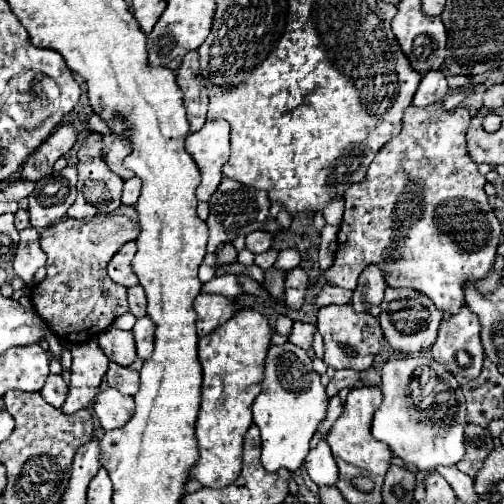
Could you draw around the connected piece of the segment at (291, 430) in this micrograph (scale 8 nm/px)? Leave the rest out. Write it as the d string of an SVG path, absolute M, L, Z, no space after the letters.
M292 343L270 345L260 387L262 391L254 399L252 413L262 435L262 465L266 471L278 471L282 467L296 471L310 451L310 439L326 417L326 389L308 353Z

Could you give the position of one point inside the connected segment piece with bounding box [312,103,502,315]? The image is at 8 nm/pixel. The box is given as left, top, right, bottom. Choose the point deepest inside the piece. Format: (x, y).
(421, 214)

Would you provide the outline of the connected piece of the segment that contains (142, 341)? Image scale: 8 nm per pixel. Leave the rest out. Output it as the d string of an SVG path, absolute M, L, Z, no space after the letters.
M142 317L136 321L134 325L134 335L136 335L136 349L138 349L138 357L142 357L144 361L152 357L152 349L154 349L154 333L156 333L156 325L154 321L150 321L150 317Z

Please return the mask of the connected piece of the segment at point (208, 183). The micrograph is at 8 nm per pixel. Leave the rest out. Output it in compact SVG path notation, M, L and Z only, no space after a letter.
M222 119L206 121L200 131L186 137L186 151L192 155L202 173L196 197L200 201L208 201L222 181L220 169L230 157L230 123Z

